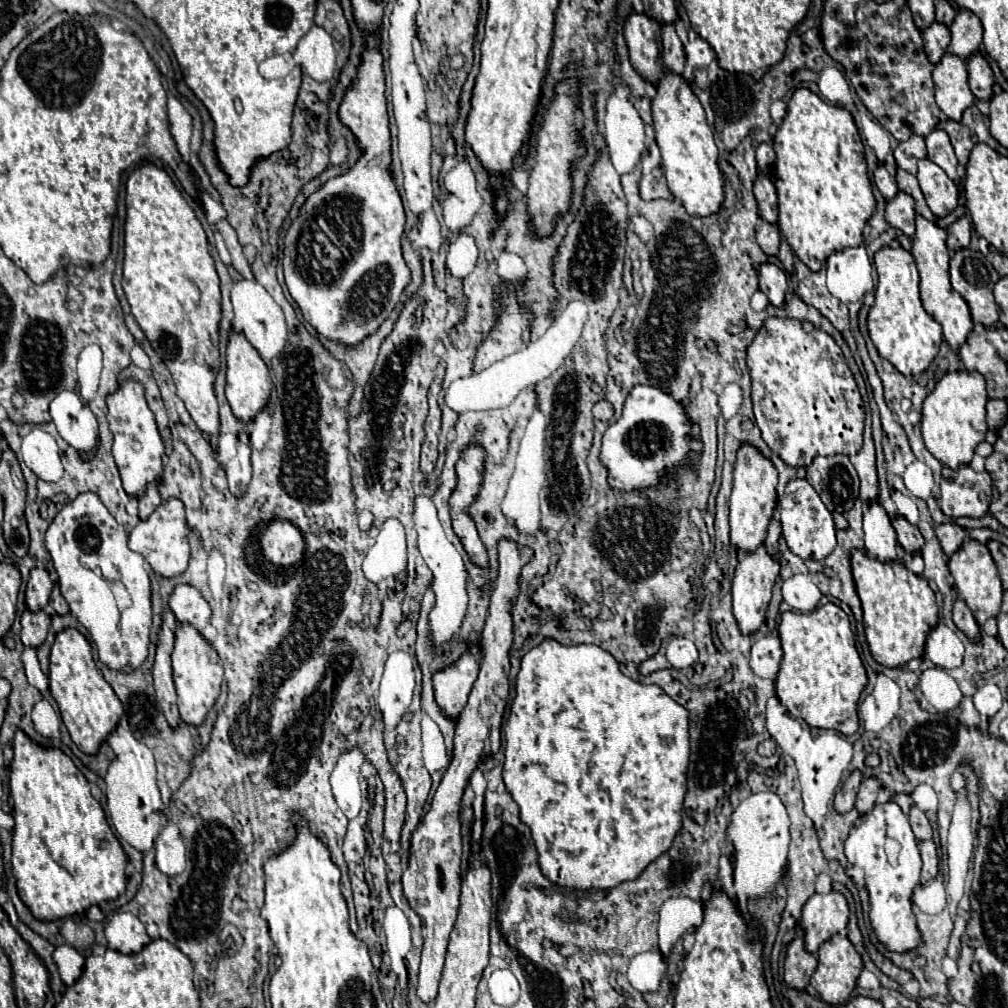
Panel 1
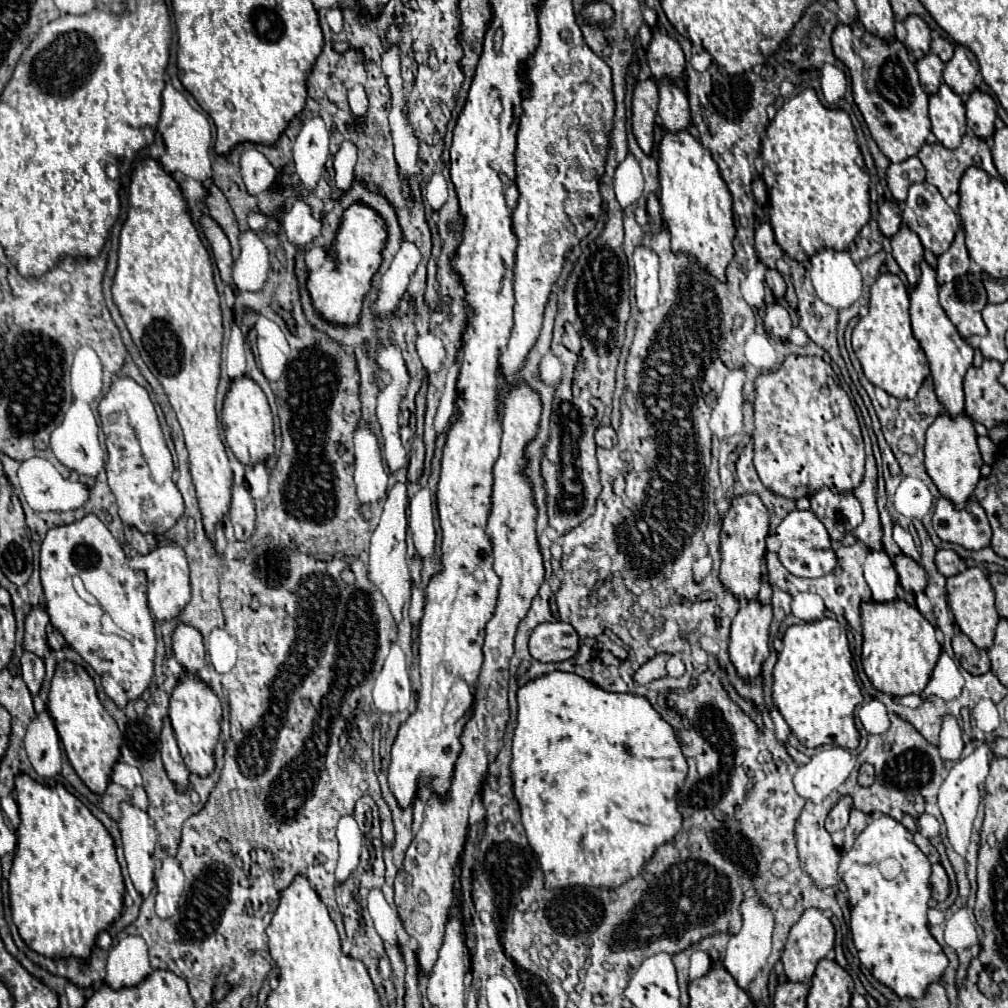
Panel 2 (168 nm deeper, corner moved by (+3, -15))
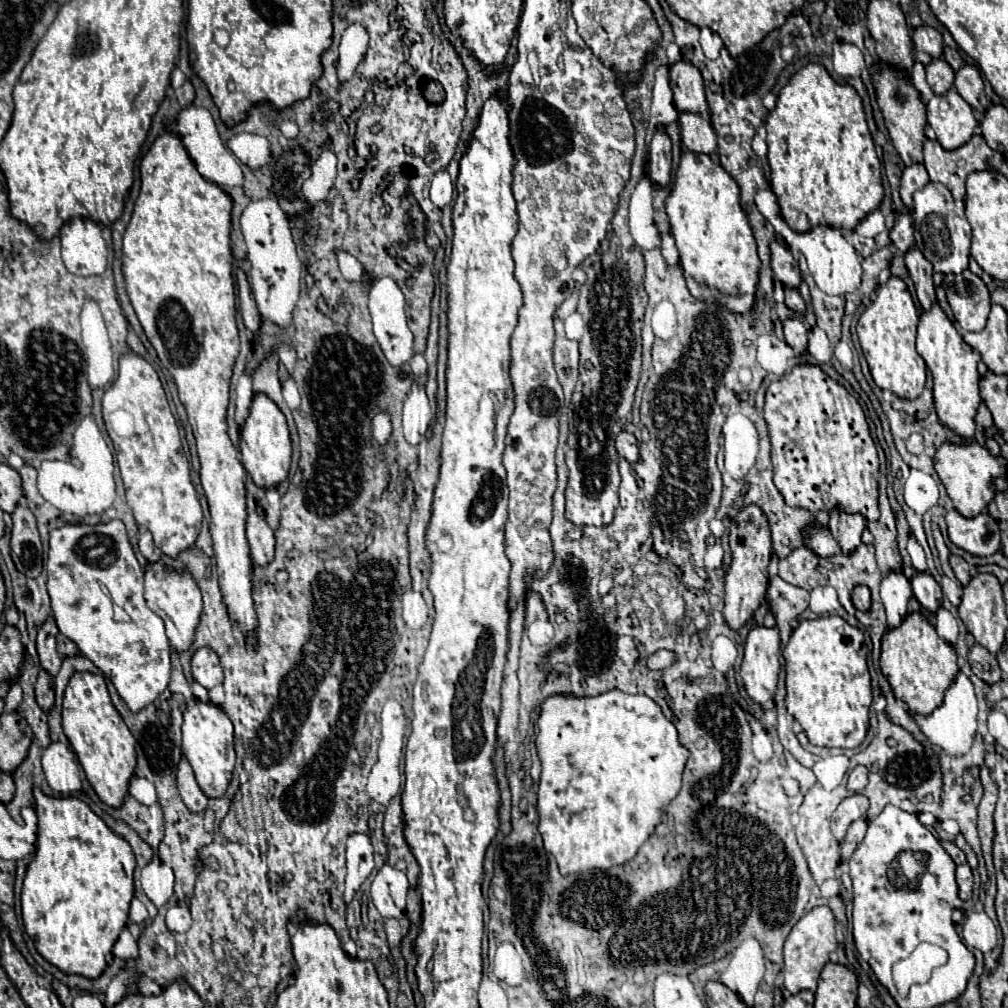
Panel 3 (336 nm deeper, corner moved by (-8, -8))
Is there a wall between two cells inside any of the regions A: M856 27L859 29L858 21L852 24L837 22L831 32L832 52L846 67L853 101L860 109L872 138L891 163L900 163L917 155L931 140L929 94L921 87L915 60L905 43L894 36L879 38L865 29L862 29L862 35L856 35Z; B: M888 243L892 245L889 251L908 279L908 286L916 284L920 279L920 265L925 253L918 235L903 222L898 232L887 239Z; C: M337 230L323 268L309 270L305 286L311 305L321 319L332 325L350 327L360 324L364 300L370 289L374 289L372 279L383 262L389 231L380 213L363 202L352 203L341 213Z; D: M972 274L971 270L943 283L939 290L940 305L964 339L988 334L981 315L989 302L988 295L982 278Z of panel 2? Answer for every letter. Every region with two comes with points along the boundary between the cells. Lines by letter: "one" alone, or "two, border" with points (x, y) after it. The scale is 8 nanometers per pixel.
A: one
B: one
C: one
D: one

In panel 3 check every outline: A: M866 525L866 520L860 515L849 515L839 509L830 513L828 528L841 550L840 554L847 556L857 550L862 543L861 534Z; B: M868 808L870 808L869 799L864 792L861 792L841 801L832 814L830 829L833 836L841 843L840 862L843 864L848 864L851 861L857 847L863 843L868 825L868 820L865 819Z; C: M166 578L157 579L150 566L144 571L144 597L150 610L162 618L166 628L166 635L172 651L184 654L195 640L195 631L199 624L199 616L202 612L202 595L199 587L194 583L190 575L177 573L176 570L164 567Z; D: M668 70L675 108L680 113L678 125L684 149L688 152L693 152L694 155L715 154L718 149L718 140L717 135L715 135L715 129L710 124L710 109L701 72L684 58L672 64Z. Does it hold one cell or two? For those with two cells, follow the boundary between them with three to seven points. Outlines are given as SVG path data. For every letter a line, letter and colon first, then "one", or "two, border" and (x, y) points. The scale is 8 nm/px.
A: one
B: two, border (864, 818), (855, 820), (846, 829), (841, 843)
C: one
D: two, border (680, 113), (686, 111), (708, 117)

